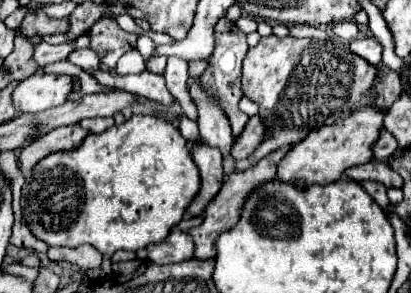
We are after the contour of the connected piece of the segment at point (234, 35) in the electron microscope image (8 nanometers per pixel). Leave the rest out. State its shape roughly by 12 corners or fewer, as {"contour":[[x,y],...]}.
{"contour":[[233,22],[215,24],[215,50],[199,84],[225,112],[235,138],[239,110],[241,60],[249,48]]}

